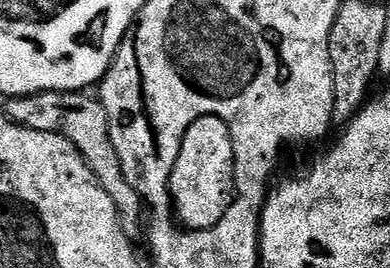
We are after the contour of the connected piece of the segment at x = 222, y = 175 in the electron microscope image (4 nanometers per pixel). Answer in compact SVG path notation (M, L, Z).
M215 115L200 117L184 133L180 157L170 178L170 201L177 222L188 231L207 231L228 213L234 203L234 142L230 126Z

